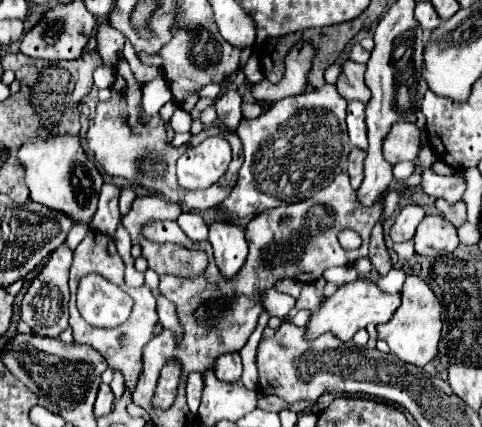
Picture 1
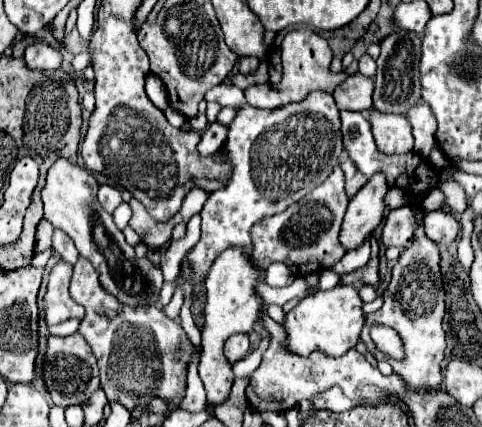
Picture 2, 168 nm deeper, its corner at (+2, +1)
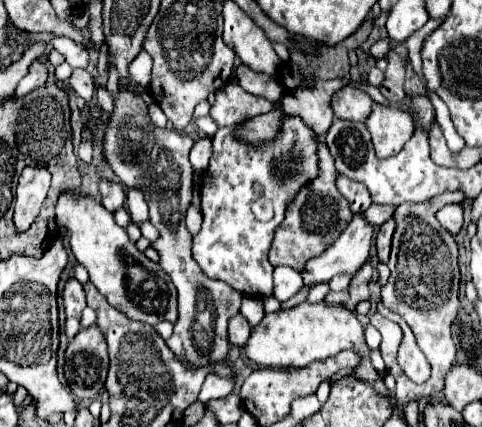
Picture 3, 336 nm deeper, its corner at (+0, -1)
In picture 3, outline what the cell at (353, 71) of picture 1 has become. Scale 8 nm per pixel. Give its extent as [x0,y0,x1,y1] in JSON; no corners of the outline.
[332,86,374,122]

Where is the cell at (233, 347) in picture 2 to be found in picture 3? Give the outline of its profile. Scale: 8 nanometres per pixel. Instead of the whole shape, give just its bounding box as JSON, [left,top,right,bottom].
[228,314,252,348]

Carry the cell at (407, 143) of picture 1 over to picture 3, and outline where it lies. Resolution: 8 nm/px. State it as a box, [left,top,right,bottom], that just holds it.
[366,104,414,158]

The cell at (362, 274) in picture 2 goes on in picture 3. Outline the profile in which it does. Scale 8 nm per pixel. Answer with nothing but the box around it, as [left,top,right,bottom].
[324,260,372,308]

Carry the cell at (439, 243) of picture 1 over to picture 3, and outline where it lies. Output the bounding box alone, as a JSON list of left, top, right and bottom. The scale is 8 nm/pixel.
[436,204,464,236]

